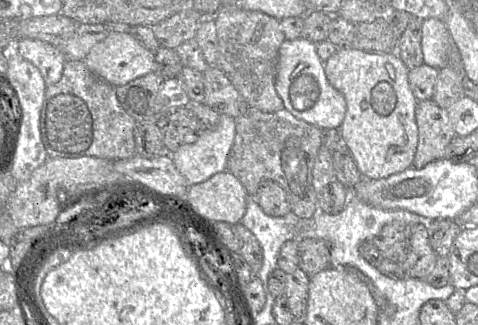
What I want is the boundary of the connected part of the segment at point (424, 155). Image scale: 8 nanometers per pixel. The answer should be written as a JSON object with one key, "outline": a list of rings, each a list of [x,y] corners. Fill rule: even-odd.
{"outline":[[[432,99],[417,102],[415,117],[418,145],[412,167],[422,169],[427,164],[445,157],[446,148],[456,134],[448,111]]]}

